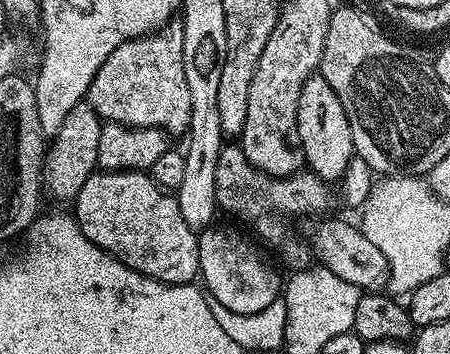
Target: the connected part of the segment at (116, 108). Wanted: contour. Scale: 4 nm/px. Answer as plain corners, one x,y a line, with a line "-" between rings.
170,22
165,25
159,32
153,32
150,36
141,36
138,40
128,40
123,42
123,46
115,46
115,50
111,50
111,54
107,58
107,62
103,62
103,66
99,66
99,70
95,74
95,78
89,87
87,103
95,110
95,114
101,116
102,121
110,124
125,124
128,128
159,128
162,132
170,137
176,138
177,135
188,133
189,123
191,122
191,94
187,90
187,74
183,74
183,34
184,27
180,23

